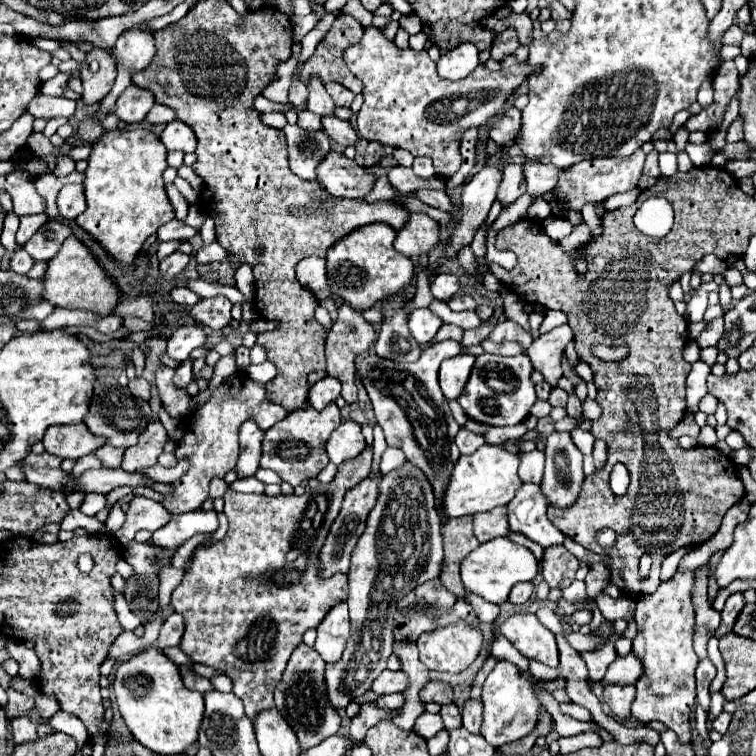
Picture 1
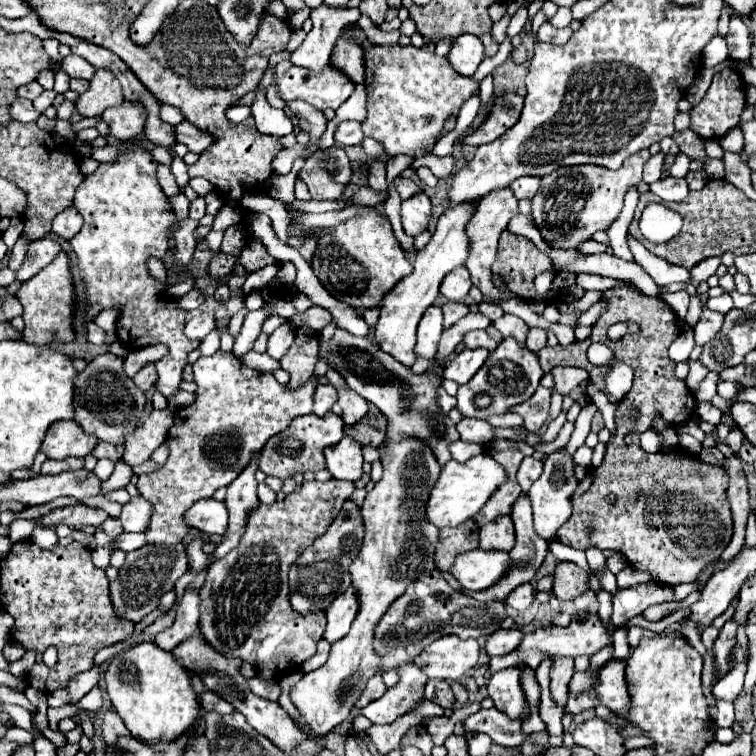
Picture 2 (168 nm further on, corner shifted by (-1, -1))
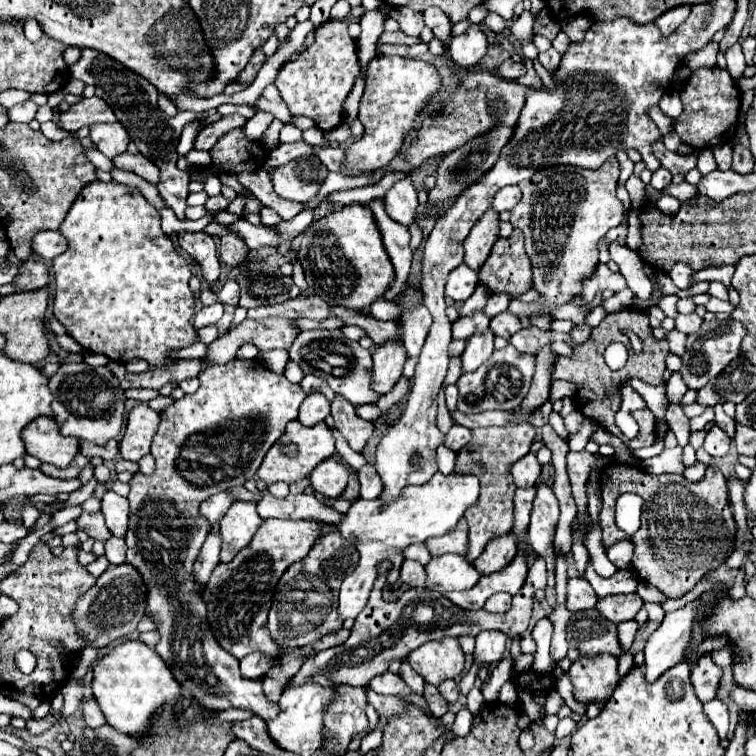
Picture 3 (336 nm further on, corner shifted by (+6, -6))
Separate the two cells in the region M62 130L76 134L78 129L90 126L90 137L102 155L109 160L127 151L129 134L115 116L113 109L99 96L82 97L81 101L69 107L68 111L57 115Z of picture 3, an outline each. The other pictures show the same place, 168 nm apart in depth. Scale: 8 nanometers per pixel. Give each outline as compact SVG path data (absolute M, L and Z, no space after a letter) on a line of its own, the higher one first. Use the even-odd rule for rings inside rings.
M99 96L82 97L81 101L69 107L68 111L57 115L57 122L62 130L76 134L78 129L92 126L94 123L118 122L113 109Z
M94 123L90 129L92 142L95 143L98 151L101 151L101 154L109 160L127 151L130 145L129 134L121 123Z

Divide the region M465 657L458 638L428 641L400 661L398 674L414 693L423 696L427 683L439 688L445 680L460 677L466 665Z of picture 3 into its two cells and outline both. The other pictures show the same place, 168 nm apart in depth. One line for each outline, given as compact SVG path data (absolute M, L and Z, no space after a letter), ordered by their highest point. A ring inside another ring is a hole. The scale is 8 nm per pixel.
M458 638L428 641L407 656L408 664L423 677L425 684L439 685L445 680L461 676L465 663L464 653Z
M402 659L400 666L400 672L398 673L400 677L407 683L408 687L412 689L414 693L417 695L423 696L423 689L425 681L423 680L423 677L421 675L417 674L416 671L411 668L411 666L408 664L408 660Z

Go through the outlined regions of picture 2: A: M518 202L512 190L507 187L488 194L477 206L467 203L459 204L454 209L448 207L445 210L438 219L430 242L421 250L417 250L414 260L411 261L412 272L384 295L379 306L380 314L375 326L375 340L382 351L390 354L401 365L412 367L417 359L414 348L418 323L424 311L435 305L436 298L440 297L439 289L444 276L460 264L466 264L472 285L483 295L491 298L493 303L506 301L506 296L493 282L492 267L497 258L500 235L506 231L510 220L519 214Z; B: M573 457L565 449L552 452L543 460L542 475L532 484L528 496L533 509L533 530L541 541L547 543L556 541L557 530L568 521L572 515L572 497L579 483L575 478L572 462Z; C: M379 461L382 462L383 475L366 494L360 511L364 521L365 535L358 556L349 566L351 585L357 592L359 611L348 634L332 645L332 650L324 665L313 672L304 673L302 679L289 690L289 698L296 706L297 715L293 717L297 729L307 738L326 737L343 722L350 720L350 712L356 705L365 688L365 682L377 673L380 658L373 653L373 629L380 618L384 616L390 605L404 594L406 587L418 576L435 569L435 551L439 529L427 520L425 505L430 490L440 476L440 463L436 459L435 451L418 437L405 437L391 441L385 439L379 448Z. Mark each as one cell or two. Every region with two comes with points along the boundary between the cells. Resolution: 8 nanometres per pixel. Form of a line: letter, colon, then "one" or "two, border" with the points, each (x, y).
A: two, border (476, 206), (464, 226), (464, 232), (468, 241), (465, 262)
B: one
C: one

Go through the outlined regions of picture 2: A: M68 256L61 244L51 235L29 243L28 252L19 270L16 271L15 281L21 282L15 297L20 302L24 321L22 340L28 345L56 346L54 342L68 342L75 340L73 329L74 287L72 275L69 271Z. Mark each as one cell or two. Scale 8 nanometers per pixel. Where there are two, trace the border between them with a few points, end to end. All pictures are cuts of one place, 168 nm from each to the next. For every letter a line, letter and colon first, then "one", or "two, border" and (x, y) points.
A: two, border (63, 249), (48, 265), (21, 283)

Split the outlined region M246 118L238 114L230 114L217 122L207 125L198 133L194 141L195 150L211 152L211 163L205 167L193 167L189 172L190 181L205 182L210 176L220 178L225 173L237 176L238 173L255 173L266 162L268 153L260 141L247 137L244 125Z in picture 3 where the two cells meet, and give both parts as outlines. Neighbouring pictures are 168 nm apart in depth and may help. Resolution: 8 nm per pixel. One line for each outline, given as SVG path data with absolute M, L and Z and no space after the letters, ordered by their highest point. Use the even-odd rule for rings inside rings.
M230 114L220 118L217 122L207 125L198 133L194 141L195 150L211 152L217 140L230 130L244 126L246 118L238 114Z
M244 126L228 131L217 140L211 150L211 163L205 167L193 167L190 181L205 182L210 176L220 178L225 173L255 173L266 162L268 153L260 141L247 137Z

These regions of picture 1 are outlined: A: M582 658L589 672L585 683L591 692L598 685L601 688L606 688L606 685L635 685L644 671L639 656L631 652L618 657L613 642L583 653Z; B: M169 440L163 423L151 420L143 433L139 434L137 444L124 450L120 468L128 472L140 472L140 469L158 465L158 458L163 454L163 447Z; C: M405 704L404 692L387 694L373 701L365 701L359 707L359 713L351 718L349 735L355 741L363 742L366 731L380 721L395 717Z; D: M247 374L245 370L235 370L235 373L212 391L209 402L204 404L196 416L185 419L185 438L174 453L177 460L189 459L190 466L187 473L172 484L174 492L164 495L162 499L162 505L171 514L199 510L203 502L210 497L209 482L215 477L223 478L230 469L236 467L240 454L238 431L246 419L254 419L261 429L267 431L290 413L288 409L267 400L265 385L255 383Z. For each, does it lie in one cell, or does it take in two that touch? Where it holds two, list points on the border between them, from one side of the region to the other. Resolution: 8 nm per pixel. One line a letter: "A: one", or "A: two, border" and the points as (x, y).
A: two, border (617, 655), (606, 667), (606, 671), (597, 682), (589, 679)
B: one
C: two, border (375, 701), (387, 708), (397, 710)
D: one

